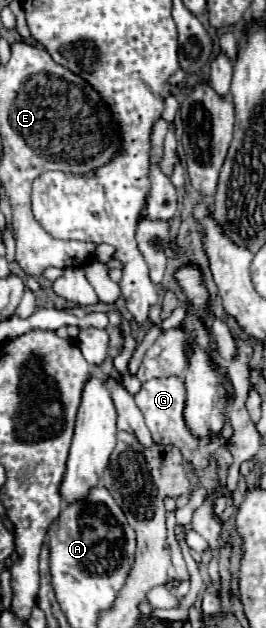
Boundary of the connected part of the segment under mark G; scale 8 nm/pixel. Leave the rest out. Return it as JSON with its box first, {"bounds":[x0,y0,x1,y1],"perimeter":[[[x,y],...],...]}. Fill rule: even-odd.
{"bounds":[134,376,232,470],"perimeter":[[[168,376],[168,378],[154,378],[142,384],[142,390],[134,396],[136,406],[142,410],[144,418],[146,418],[146,426],[152,432],[152,438],[156,444],[172,444],[182,452],[182,458],[190,464],[192,470],[202,470],[210,464],[210,456],[212,452],[226,444],[232,436],[232,426],[230,420],[226,420],[226,426],[222,428],[220,434],[214,434],[210,440],[202,440],[198,436],[194,436],[190,432],[190,428],[186,428],[186,420],[184,420],[184,406],[186,406],[186,386],[184,380],[180,376]]]}

